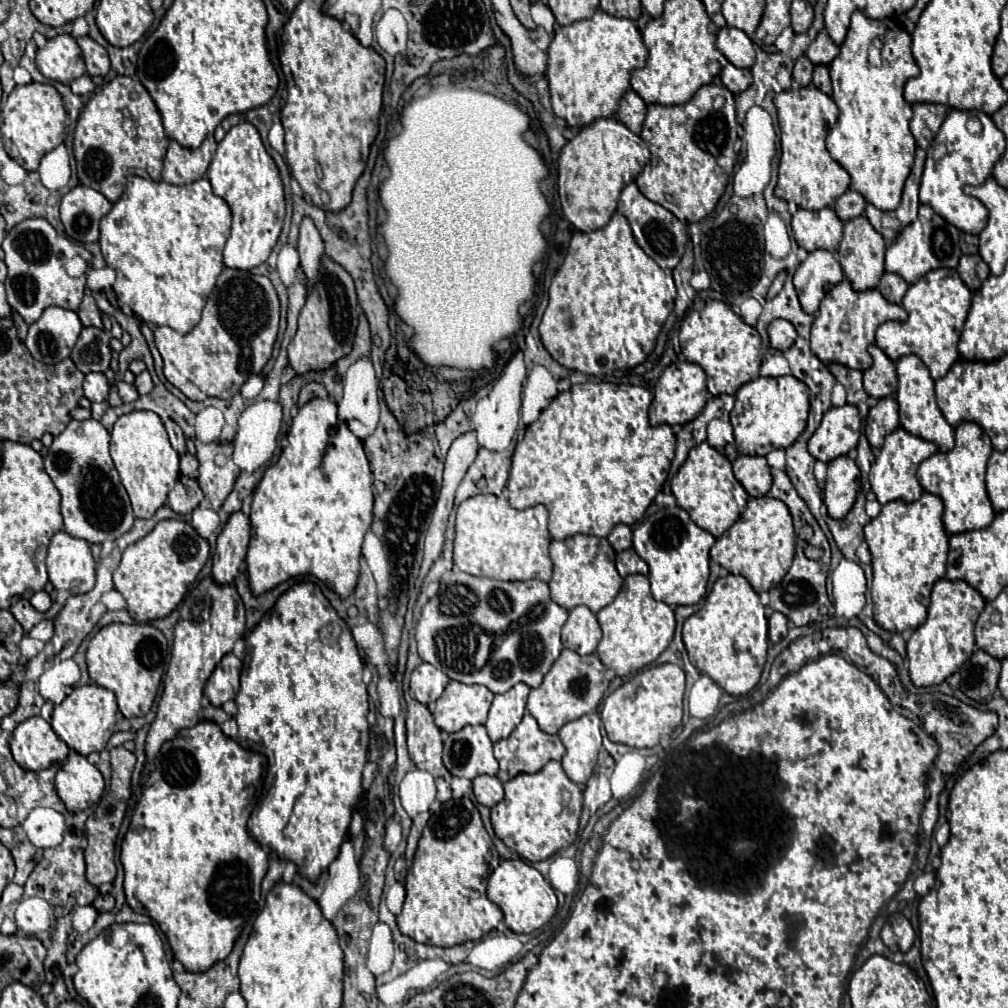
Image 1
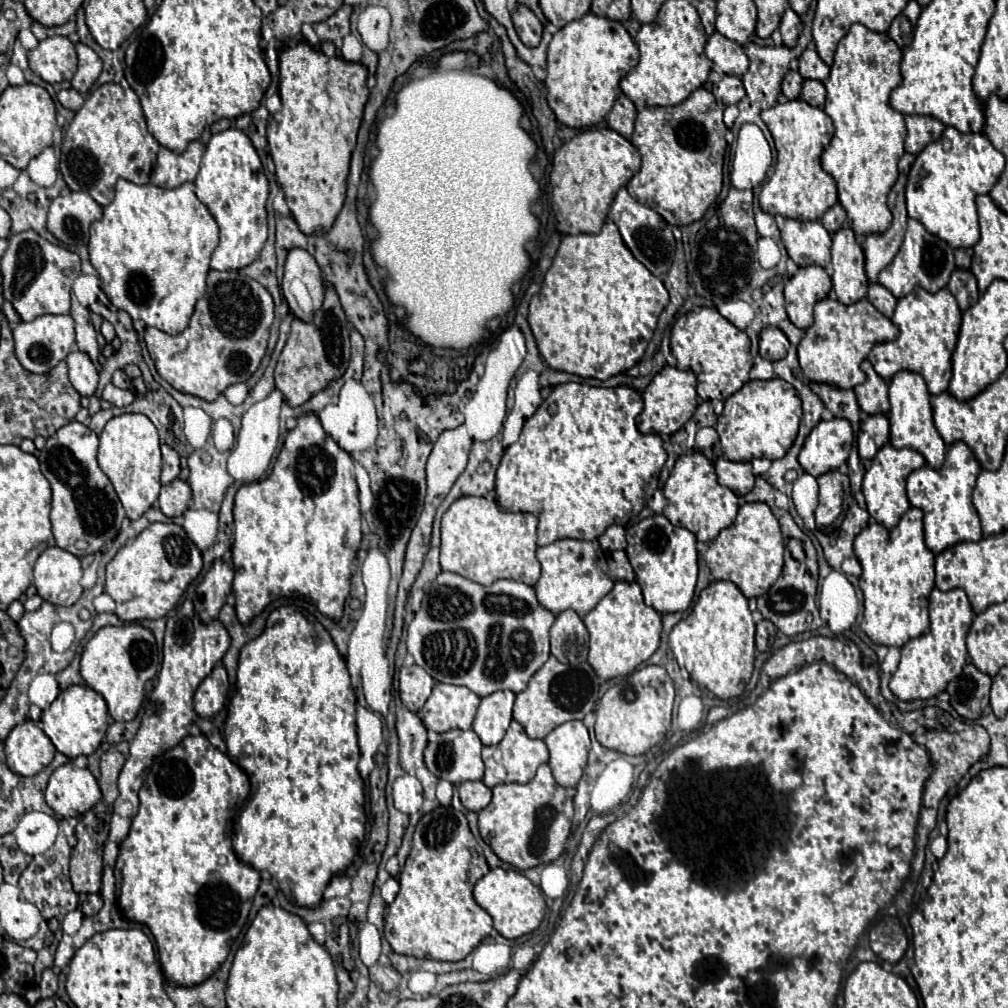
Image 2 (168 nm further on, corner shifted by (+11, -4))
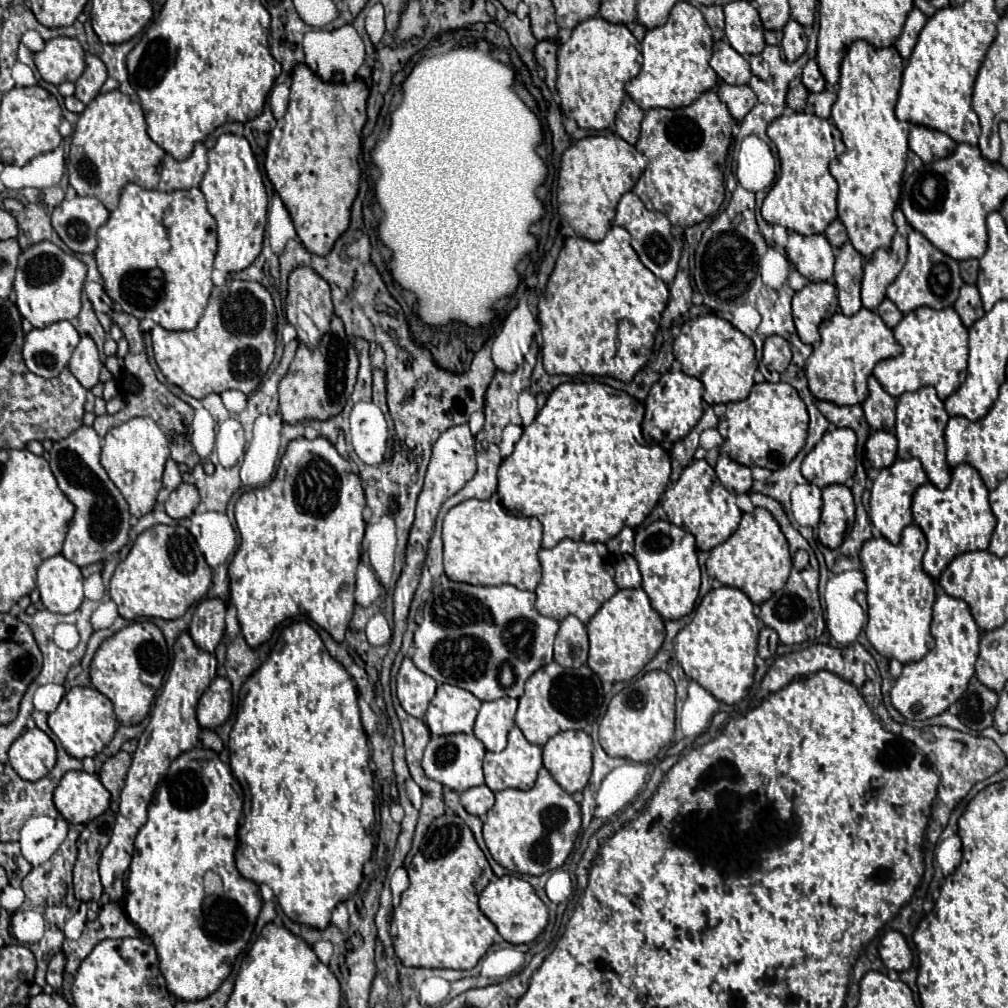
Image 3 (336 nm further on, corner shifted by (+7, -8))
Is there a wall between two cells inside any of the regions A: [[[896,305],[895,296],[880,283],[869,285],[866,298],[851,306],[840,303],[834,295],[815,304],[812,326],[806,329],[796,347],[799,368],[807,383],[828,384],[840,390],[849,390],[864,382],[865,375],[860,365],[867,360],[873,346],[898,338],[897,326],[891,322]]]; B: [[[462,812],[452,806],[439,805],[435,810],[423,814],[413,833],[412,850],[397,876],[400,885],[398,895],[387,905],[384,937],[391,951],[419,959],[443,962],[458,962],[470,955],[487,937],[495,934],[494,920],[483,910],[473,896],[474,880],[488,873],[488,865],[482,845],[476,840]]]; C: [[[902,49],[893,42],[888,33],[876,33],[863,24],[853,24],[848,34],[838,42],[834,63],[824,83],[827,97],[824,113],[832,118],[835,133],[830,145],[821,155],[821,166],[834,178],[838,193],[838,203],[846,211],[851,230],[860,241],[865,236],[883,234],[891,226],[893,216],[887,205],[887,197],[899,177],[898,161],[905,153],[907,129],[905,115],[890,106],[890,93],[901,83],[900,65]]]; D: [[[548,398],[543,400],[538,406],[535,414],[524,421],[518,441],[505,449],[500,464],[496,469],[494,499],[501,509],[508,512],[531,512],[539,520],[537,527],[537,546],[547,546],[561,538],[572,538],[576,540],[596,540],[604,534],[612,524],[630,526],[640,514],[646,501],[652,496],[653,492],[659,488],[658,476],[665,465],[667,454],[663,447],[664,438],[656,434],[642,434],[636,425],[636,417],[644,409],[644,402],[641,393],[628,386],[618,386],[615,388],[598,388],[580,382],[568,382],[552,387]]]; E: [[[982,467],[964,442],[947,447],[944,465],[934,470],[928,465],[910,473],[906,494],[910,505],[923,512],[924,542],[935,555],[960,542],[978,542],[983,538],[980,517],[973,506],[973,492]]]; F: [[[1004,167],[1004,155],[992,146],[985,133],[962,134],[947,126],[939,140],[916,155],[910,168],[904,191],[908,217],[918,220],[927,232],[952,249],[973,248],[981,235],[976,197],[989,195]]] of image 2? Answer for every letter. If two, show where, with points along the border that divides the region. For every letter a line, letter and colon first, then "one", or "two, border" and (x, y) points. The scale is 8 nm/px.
A: two, border (865, 298), (878, 310), (890, 318)
B: one
C: one
D: one
E: one
F: one

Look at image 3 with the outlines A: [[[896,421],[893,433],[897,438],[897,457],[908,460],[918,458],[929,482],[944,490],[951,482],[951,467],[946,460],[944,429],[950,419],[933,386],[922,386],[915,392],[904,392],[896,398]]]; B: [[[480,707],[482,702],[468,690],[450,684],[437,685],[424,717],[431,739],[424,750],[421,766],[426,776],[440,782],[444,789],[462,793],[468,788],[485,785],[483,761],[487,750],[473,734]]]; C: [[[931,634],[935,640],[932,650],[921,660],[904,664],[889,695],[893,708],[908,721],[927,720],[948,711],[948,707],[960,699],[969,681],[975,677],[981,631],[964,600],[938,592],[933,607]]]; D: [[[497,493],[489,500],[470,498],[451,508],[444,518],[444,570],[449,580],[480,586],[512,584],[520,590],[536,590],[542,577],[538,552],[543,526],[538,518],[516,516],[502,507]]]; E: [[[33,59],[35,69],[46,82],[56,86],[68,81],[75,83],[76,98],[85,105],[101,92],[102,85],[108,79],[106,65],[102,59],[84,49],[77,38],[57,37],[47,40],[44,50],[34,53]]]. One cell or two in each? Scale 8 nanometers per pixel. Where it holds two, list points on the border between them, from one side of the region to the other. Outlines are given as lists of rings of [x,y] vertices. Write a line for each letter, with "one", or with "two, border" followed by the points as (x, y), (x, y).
A: one
B: two, border (472, 733), (456, 732), (444, 735), (431, 735)
C: one
D: one
E: two, border (86, 50), (84, 53), (84, 68), (75, 80), (75, 83)

